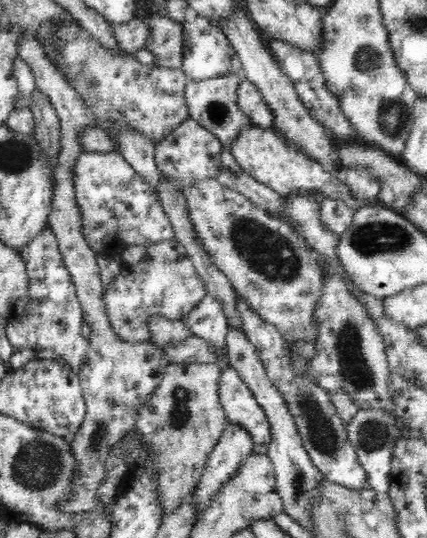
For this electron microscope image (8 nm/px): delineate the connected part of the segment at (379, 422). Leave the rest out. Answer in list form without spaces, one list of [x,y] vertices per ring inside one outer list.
[[[359,408],[347,426],[347,435],[355,448],[359,463],[367,476],[366,488],[388,493],[390,488],[390,471],[393,444],[400,436],[400,429],[395,421],[396,415],[379,408]]]

